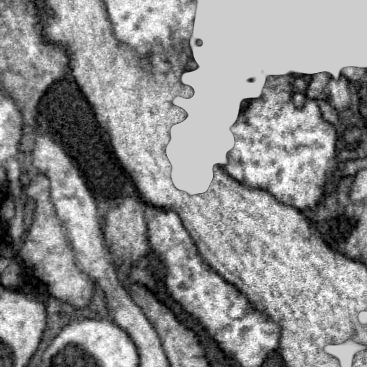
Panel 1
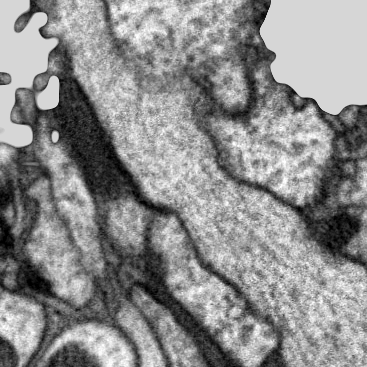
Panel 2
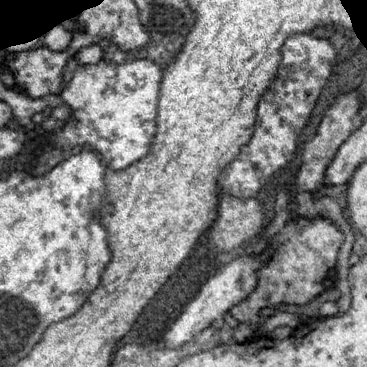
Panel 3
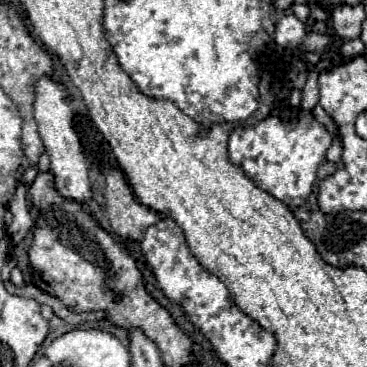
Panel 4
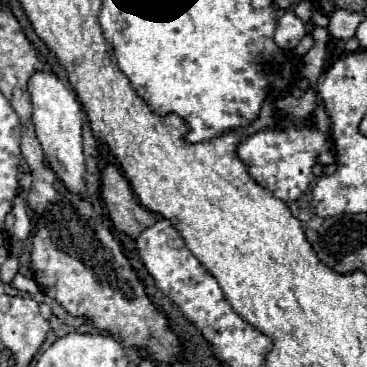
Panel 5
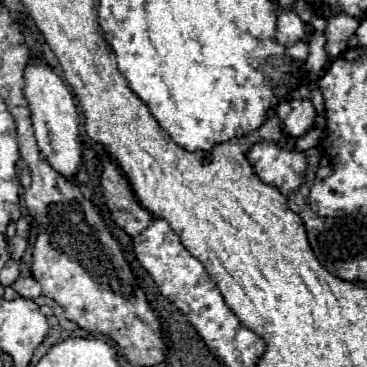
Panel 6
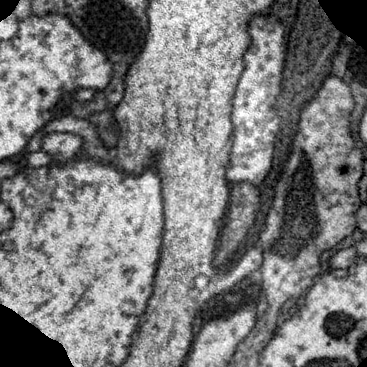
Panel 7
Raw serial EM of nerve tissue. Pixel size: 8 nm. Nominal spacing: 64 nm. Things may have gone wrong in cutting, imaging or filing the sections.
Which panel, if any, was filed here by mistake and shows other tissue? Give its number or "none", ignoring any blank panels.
none

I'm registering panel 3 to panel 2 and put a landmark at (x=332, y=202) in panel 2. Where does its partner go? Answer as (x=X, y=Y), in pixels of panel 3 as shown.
(x=143, y=40)

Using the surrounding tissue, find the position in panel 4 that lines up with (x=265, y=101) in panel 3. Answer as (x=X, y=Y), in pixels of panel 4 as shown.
(x=228, y=291)

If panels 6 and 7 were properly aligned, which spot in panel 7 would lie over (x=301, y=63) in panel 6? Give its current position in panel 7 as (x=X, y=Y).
(x=15, y=183)

